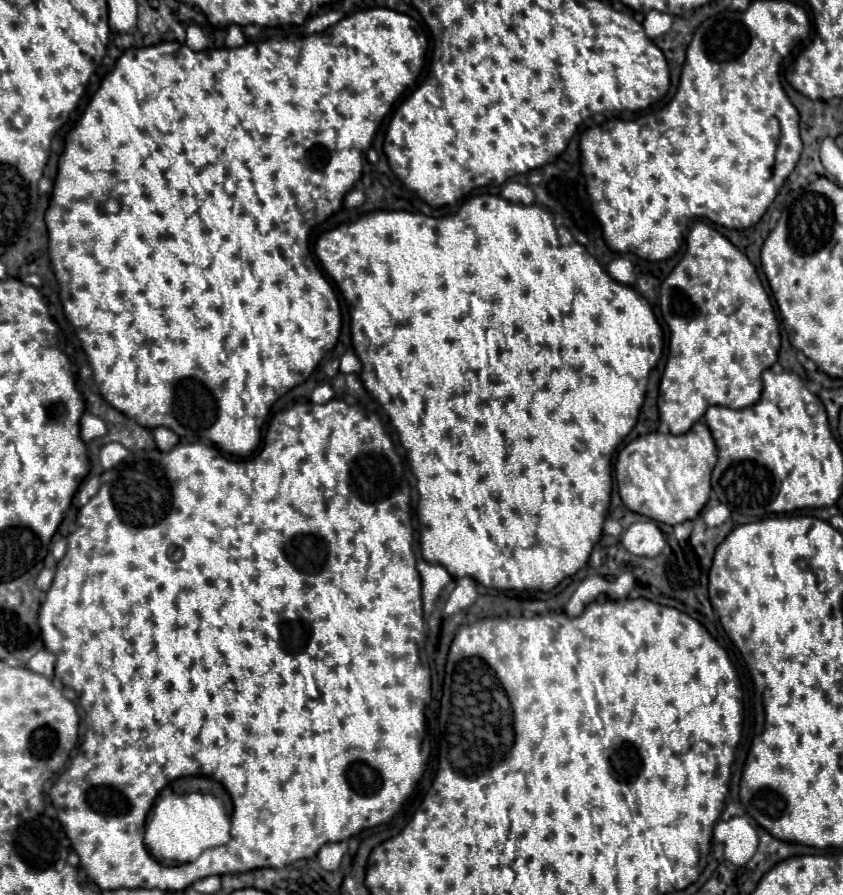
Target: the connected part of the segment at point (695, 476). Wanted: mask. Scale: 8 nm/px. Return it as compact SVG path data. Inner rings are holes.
M704 420L686 434L642 434L626 444L616 458L616 484L622 502L642 516L670 526L694 520L710 496L710 472L716 464L716 444Z

